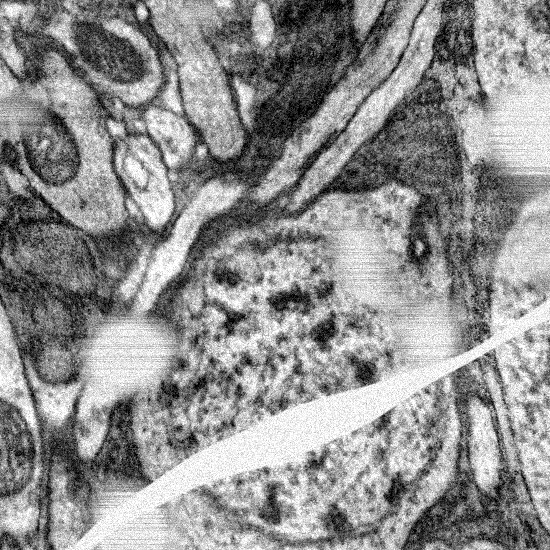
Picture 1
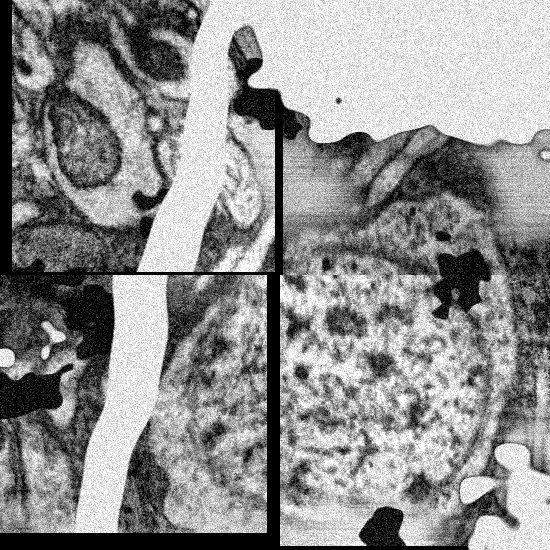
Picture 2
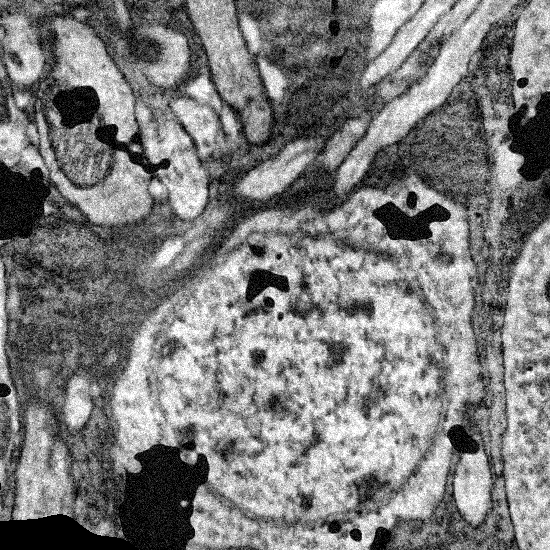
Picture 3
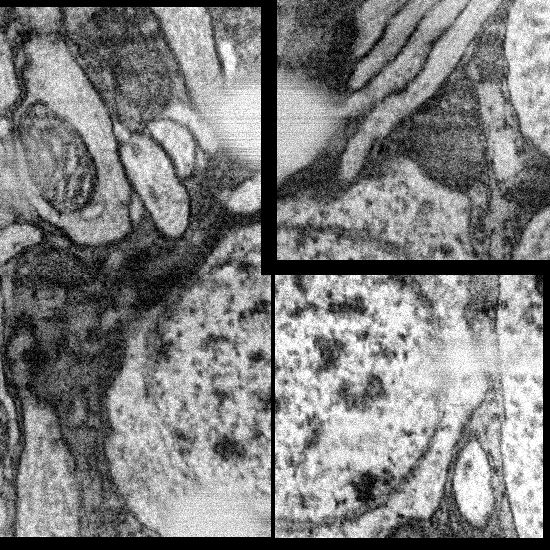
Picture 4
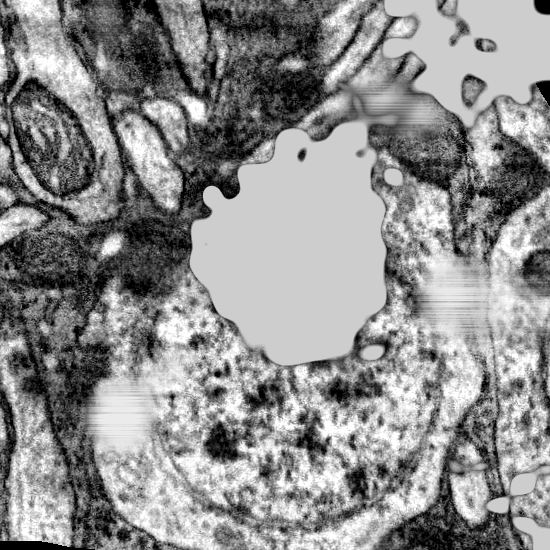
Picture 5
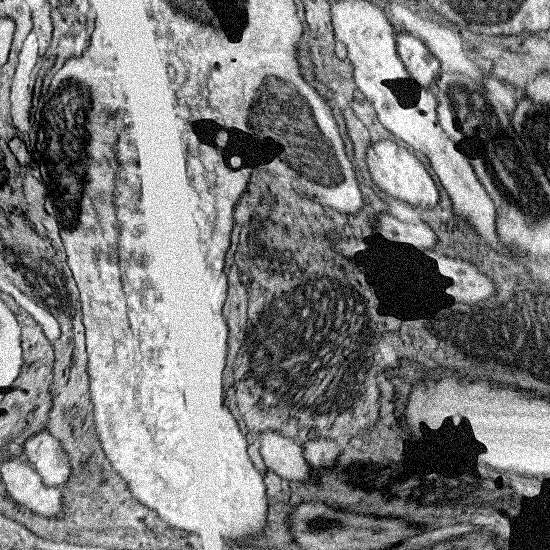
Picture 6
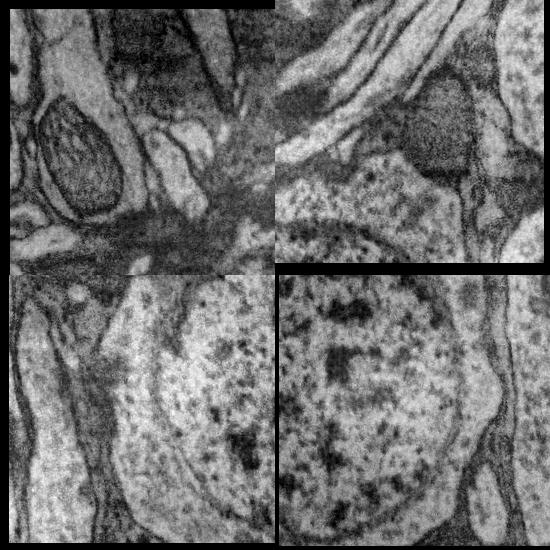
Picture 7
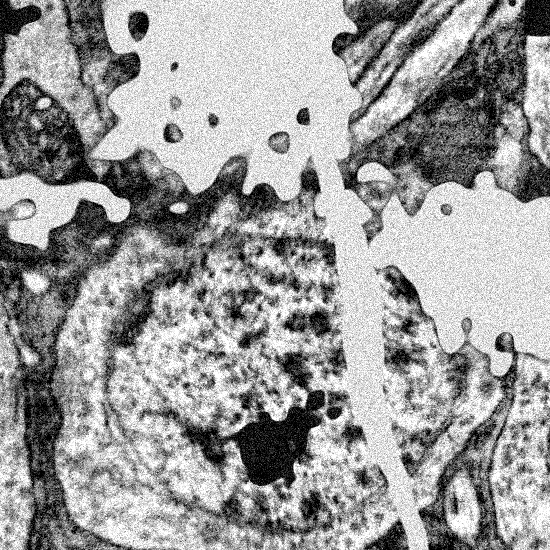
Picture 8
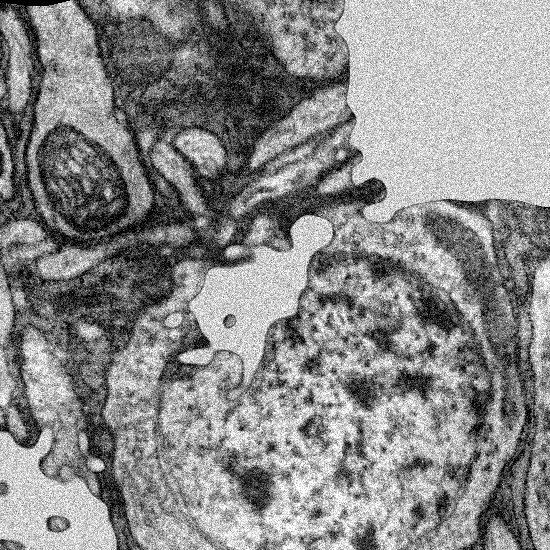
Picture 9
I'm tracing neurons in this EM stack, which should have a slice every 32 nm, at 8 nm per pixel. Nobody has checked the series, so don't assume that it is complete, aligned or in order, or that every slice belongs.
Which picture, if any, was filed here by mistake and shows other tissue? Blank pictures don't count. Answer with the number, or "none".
6

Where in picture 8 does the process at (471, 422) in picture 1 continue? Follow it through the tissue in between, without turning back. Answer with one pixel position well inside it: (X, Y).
(462, 504)

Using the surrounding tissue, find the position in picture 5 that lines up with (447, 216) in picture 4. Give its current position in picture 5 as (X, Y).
(427, 213)

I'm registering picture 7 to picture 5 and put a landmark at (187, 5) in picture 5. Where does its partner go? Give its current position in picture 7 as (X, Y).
(219, 28)

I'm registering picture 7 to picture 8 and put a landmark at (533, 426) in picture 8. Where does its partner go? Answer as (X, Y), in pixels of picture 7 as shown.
(544, 424)

